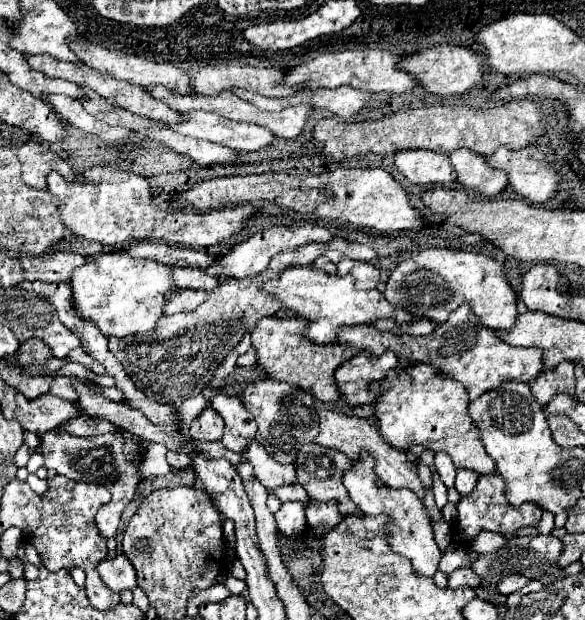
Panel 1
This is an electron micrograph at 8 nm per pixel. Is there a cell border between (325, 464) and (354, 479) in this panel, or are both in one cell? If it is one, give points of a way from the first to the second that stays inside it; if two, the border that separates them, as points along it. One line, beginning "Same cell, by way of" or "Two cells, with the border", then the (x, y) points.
Two cells, with the border (353, 460), (352, 466), (342, 475), (342, 483), (348, 490), (352, 501), (362, 510), (362, 514)

